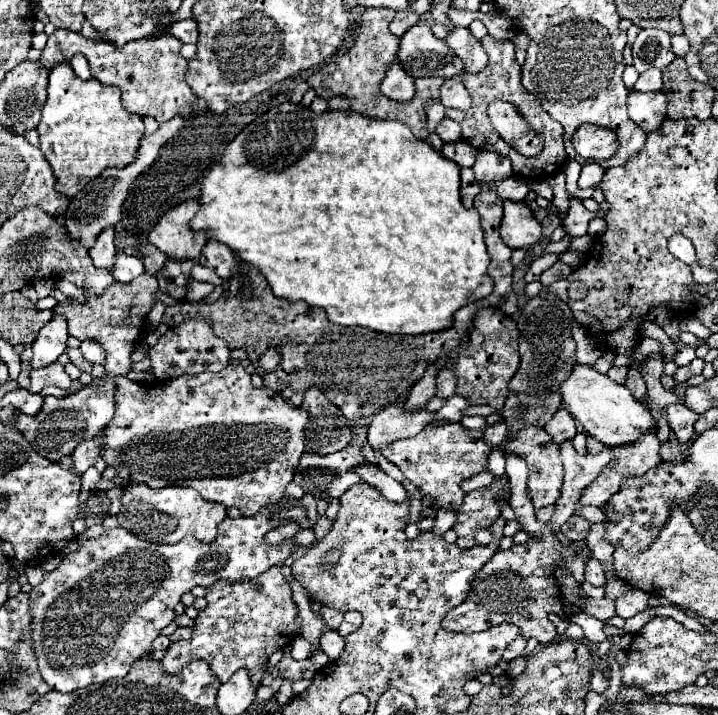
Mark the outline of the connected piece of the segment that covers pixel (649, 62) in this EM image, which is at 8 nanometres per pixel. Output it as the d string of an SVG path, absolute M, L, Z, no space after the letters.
M642 29L632 45L632 57L634 57L634 67L638 73L656 67L664 69L674 61L672 45L670 45L670 35L666 31L658 29Z

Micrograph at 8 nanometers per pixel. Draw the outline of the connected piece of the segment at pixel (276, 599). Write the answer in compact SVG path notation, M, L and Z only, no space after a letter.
M270 567L260 577L248 581L216 581L206 589L206 601L206 609L202 609L194 621L192 637L172 643L166 651L162 667L168 675L178 675L186 665L202 659L220 683L226 683L238 669L246 669L252 683L260 685L268 657L282 651L300 635L292 591L280 567Z

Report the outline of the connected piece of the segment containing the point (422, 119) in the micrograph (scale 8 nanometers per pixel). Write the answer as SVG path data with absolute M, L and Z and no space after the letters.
M386 7L366 9L358 23L360 33L356 35L354 47L348 53L344 53L342 57L326 63L322 69L312 73L308 77L308 85L312 85L316 89L316 95L320 95L324 99L330 99L332 95L344 95L350 99L352 111L374 117L374 119L396 119L396 121L408 125L418 139L426 139L428 137L426 105L430 101L440 101L442 79L438 79L438 77L416 79L416 95L410 101L394 101L394 99L384 97L379 91L379 80L382 80L386 73L388 60L396 58L400 44L400 39L394 37L388 29L394 15L396 15L396 11L386 9Z

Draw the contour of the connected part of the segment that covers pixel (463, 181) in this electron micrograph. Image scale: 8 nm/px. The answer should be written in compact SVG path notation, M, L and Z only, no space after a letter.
M460 167L460 197L466 209L472 209L474 197L480 193L480 183L474 179L474 171Z

